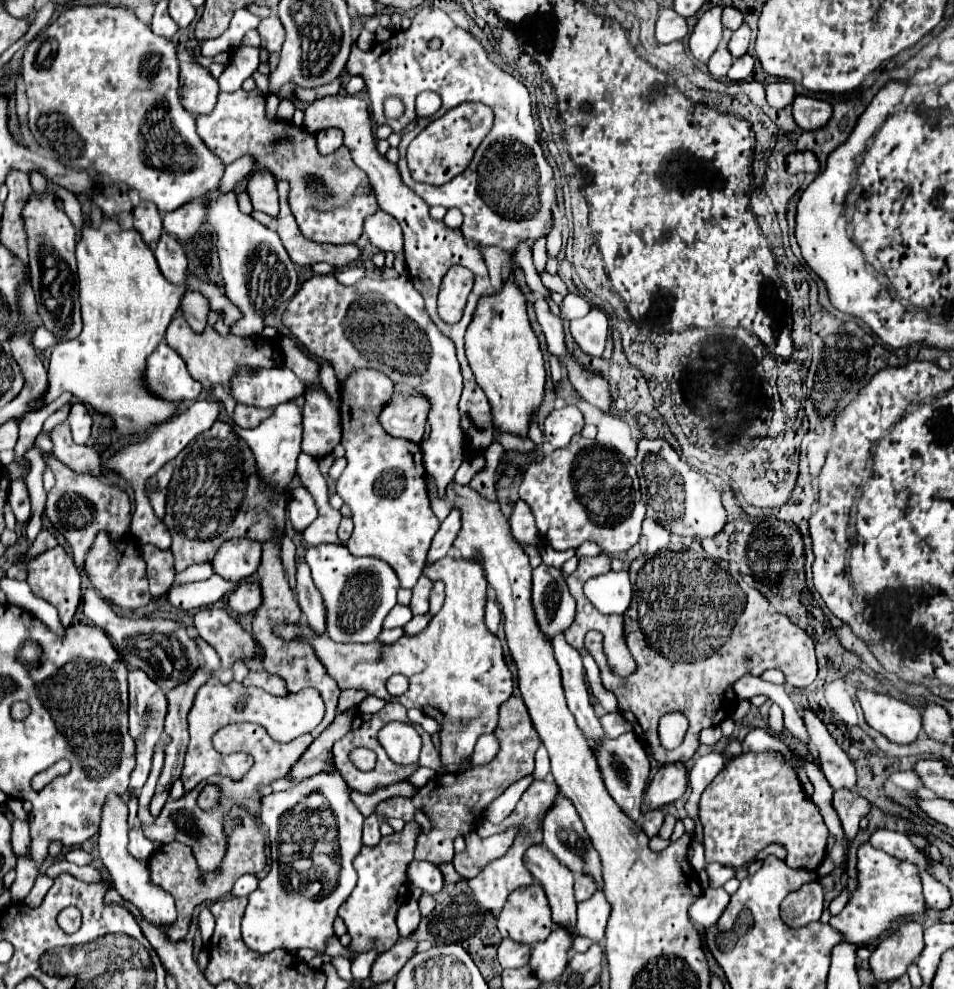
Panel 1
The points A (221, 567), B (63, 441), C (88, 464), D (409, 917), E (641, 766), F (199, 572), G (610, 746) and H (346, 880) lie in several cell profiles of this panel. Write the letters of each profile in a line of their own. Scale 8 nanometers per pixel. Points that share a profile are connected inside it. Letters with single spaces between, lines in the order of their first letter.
A
B C
D
E G
F
H

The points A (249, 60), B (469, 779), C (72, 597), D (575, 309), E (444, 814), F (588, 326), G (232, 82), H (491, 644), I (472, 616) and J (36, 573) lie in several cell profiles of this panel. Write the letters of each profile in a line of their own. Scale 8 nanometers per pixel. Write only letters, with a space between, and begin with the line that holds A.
A G
B E
C J
D
F
H I

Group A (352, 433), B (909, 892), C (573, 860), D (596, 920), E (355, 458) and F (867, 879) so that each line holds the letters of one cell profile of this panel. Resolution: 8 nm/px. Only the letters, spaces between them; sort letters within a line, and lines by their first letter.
A E
B F
C
D

